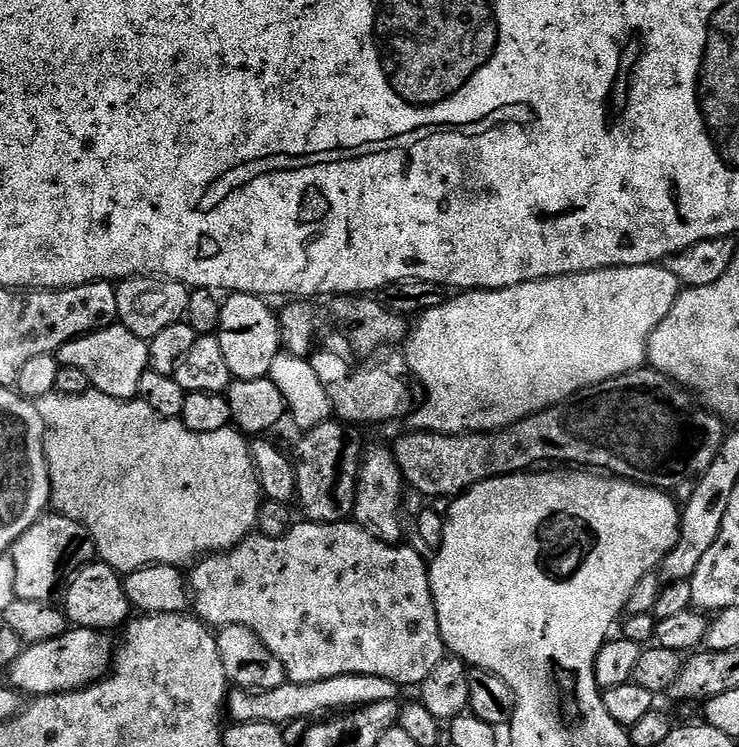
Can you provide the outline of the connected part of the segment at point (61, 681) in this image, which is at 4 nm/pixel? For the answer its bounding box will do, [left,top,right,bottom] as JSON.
[7,628,110,698]

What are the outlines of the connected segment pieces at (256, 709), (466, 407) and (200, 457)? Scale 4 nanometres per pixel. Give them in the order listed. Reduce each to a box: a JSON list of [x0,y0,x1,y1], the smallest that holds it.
[[226,676,398,726],[404,264,678,436],[34,390,262,574]]

